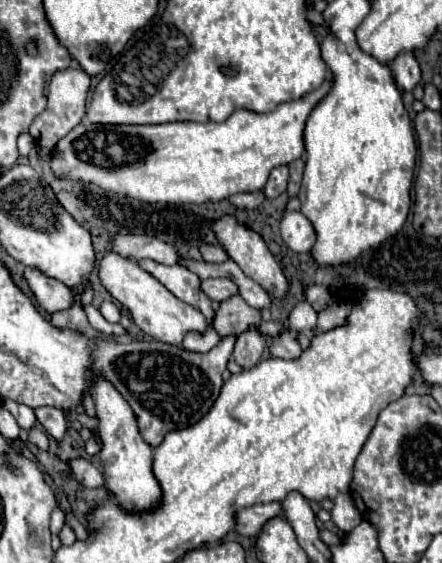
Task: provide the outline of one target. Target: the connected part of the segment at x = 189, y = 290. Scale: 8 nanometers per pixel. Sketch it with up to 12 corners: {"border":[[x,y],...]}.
{"border":[[150,258],[138,266],[162,282],[182,302],[212,314],[200,278],[184,266]]}

